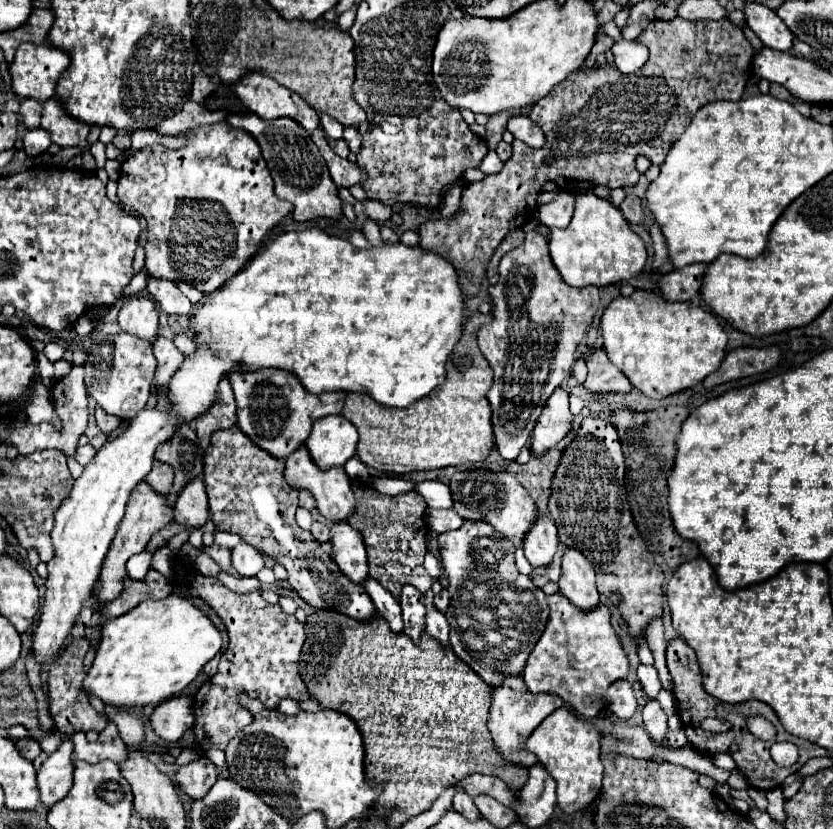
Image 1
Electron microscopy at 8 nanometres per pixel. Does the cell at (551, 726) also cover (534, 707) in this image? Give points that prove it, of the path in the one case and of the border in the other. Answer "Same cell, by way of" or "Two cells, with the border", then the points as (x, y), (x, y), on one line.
Two cells, with the border (538, 764), (536, 755), (531, 751), (526, 751), (526, 741), (534, 732), (534, 729), (550, 713), (565, 706)

